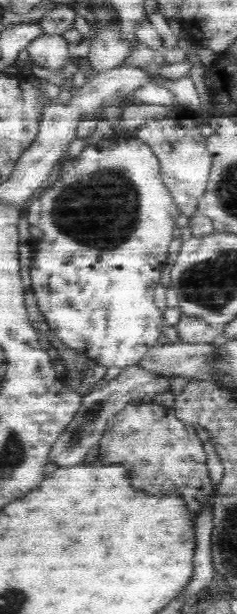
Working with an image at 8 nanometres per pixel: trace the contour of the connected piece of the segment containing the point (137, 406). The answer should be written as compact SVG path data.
M153 400L129 404L113 416L99 442L99 461L129 467L129 479L141 491L153 491L153 495L181 491L189 511L197 517L216 488L209 475L204 443L197 438L196 429L179 422L172 407L156 405Z

